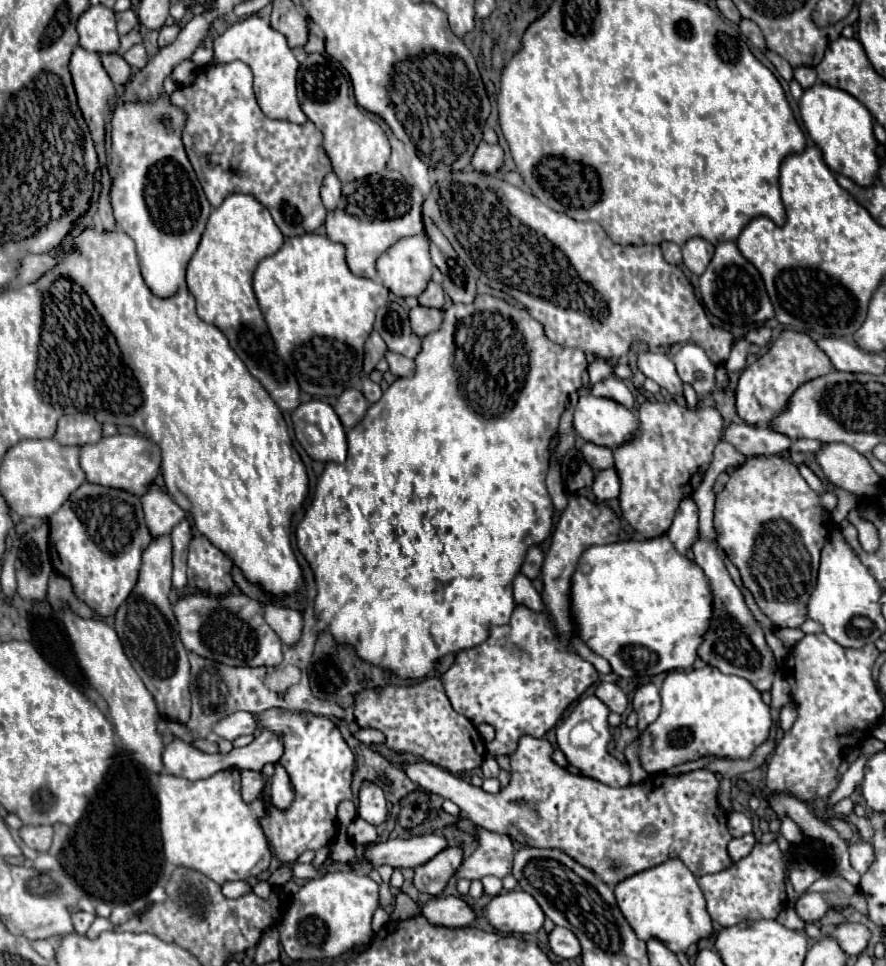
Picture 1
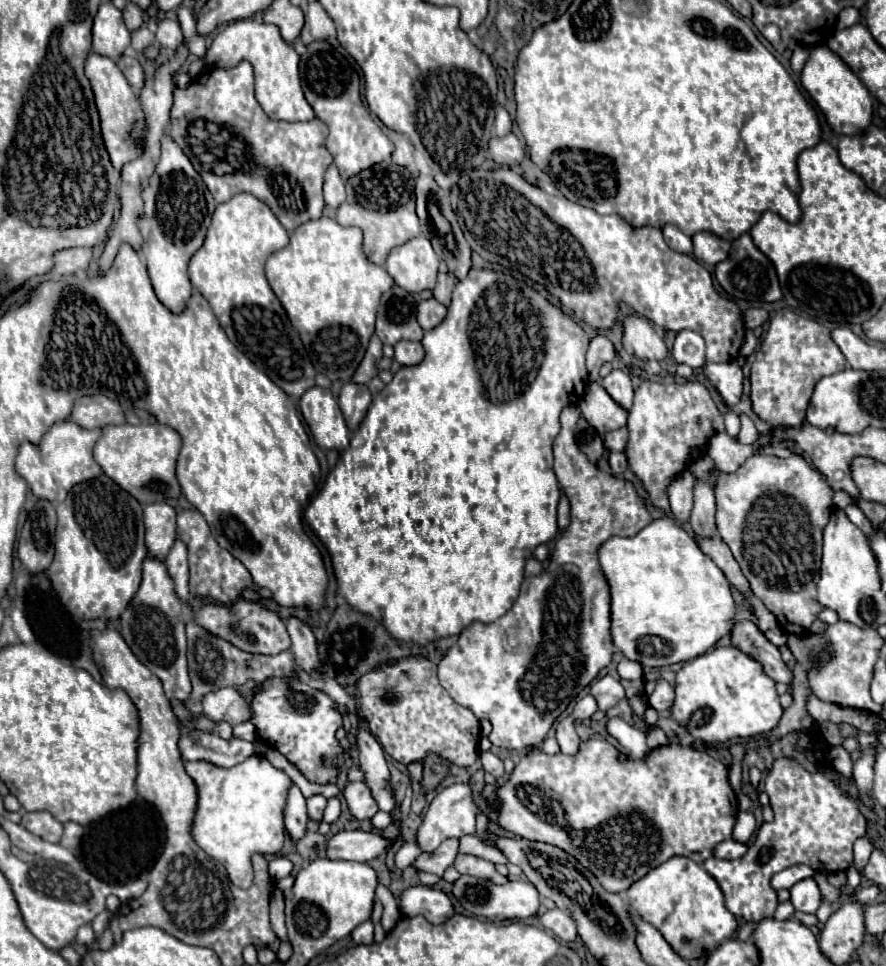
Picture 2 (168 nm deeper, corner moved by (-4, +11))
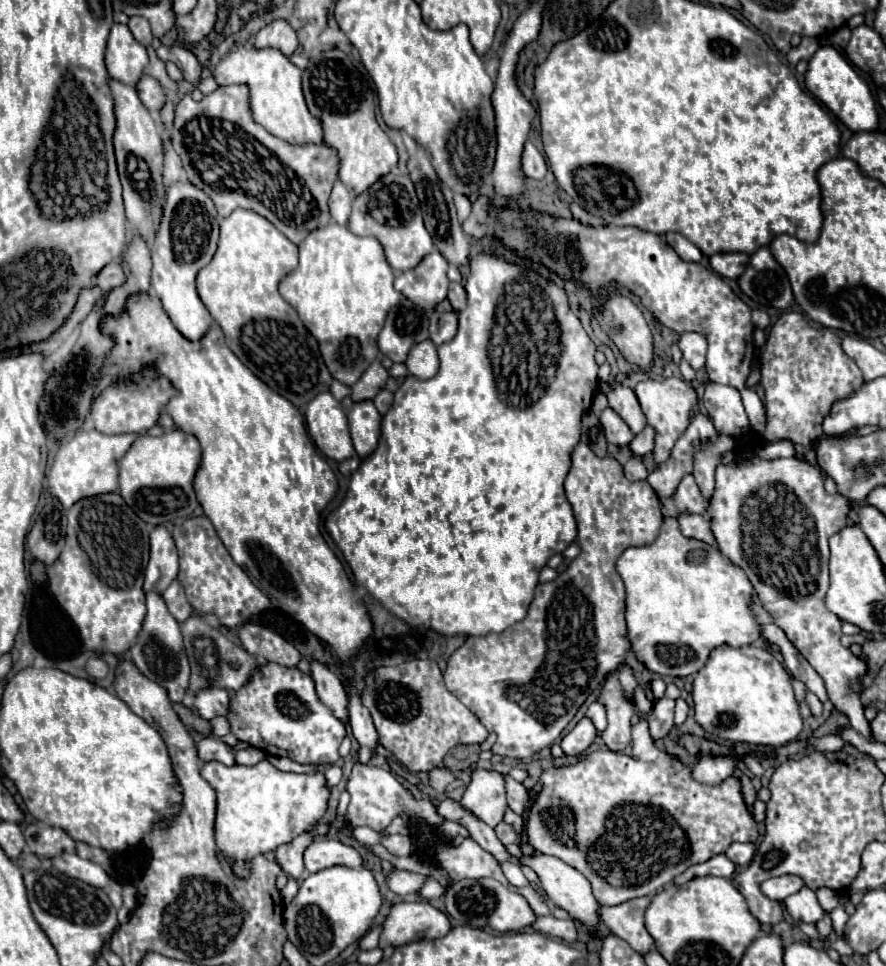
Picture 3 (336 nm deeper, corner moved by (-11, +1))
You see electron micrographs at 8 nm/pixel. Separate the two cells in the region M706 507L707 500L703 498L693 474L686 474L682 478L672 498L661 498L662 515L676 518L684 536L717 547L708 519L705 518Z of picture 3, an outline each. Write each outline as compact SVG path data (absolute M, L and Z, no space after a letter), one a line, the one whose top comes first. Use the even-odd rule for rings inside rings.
M686 474L672 498L661 498L661 511L665 517L676 518L683 513L705 515L707 500L703 498L693 474Z
M683 513L676 517L676 521L678 522L679 528L684 536L717 547L716 539L714 539L712 531L710 531L709 522L708 519L705 518L705 515Z

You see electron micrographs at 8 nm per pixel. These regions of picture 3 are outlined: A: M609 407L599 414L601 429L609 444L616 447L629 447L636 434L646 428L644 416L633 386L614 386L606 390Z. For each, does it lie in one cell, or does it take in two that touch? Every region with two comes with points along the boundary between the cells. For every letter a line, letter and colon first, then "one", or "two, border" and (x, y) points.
A: two, border (608, 407), (629, 427), (634, 435)

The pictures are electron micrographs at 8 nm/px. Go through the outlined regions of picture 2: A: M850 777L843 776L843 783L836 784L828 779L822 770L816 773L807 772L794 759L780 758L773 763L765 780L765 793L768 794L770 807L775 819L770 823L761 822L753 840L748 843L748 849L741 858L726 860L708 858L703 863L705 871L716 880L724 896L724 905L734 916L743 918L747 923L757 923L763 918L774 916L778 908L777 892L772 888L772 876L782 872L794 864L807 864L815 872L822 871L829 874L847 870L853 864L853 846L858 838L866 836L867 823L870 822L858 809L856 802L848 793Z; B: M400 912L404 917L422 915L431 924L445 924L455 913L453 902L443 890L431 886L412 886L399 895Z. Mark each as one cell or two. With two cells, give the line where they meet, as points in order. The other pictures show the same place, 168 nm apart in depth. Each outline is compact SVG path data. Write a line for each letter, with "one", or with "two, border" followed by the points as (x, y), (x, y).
A: one
B: one

